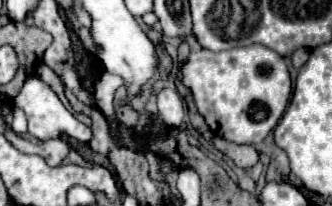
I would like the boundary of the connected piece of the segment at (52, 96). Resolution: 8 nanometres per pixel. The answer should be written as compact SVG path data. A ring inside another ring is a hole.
M30 79L24 83L24 89L20 91L20 95L16 97L16 105L24 109L24 113L28 115L28 133L34 135L40 141L58 137L60 133L66 133L72 139L78 139L82 143L88 143L92 139L92 129L84 123L80 123L60 101L60 97L52 91L50 85L46 85L44 81L36 81Z

